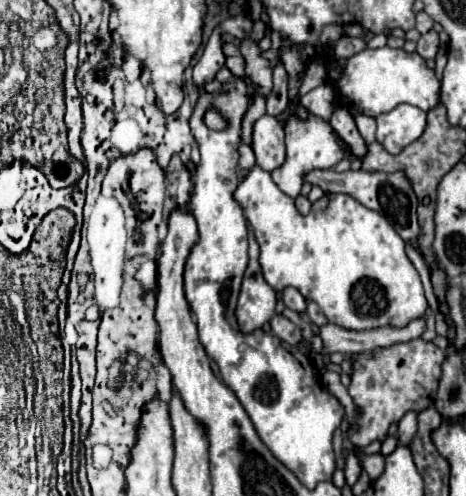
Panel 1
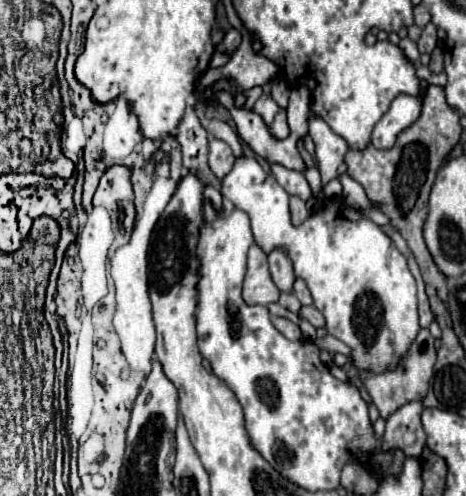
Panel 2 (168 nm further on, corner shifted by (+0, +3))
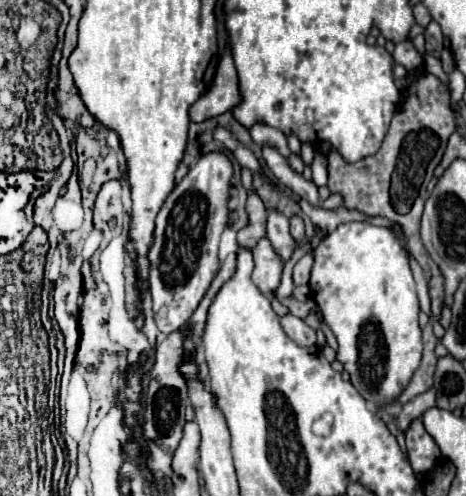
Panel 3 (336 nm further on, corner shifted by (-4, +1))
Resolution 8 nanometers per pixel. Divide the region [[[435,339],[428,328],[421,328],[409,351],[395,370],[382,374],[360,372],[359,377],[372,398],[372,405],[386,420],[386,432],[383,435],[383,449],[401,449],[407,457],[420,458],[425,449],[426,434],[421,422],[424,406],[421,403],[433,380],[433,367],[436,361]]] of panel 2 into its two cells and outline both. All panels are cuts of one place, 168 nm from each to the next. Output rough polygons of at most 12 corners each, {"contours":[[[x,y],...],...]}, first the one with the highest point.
{"contours":[[[421,328],[395,370],[359,377],[380,417],[422,401],[433,380],[435,339]],[[420,401],[389,415],[383,449],[420,458],[426,443]]]}

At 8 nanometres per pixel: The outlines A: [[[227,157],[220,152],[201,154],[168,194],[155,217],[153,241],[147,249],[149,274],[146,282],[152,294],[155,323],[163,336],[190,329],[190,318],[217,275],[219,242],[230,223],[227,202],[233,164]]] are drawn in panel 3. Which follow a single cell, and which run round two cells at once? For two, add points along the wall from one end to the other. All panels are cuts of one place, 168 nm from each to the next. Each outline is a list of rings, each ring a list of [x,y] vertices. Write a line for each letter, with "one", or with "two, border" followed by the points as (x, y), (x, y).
A: one

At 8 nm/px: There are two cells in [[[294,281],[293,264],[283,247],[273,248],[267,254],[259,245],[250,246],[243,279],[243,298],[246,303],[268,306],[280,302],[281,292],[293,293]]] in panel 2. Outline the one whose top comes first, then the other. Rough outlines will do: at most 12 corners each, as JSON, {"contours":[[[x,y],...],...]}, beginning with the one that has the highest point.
{"contours":[[[259,245],[247,253],[244,301],[268,306],[280,302],[267,253]],[[283,247],[267,254],[278,290],[293,293],[295,274]]]}

